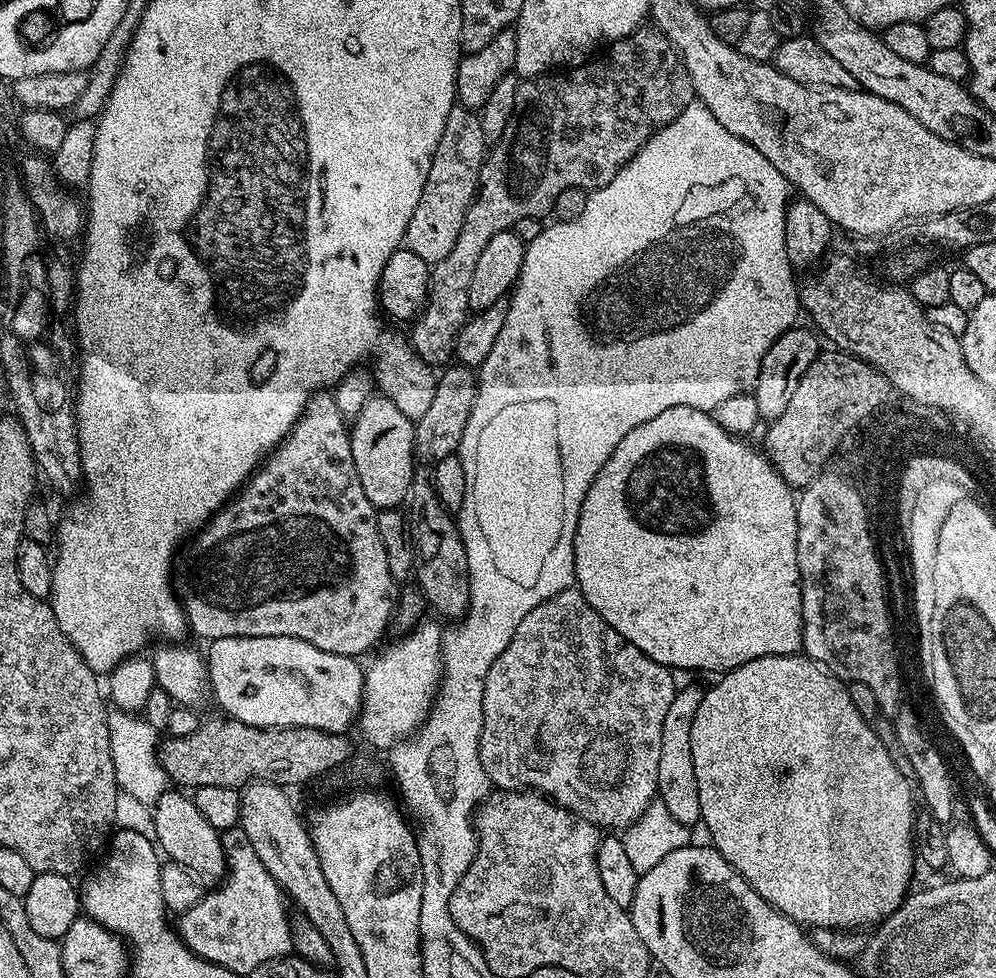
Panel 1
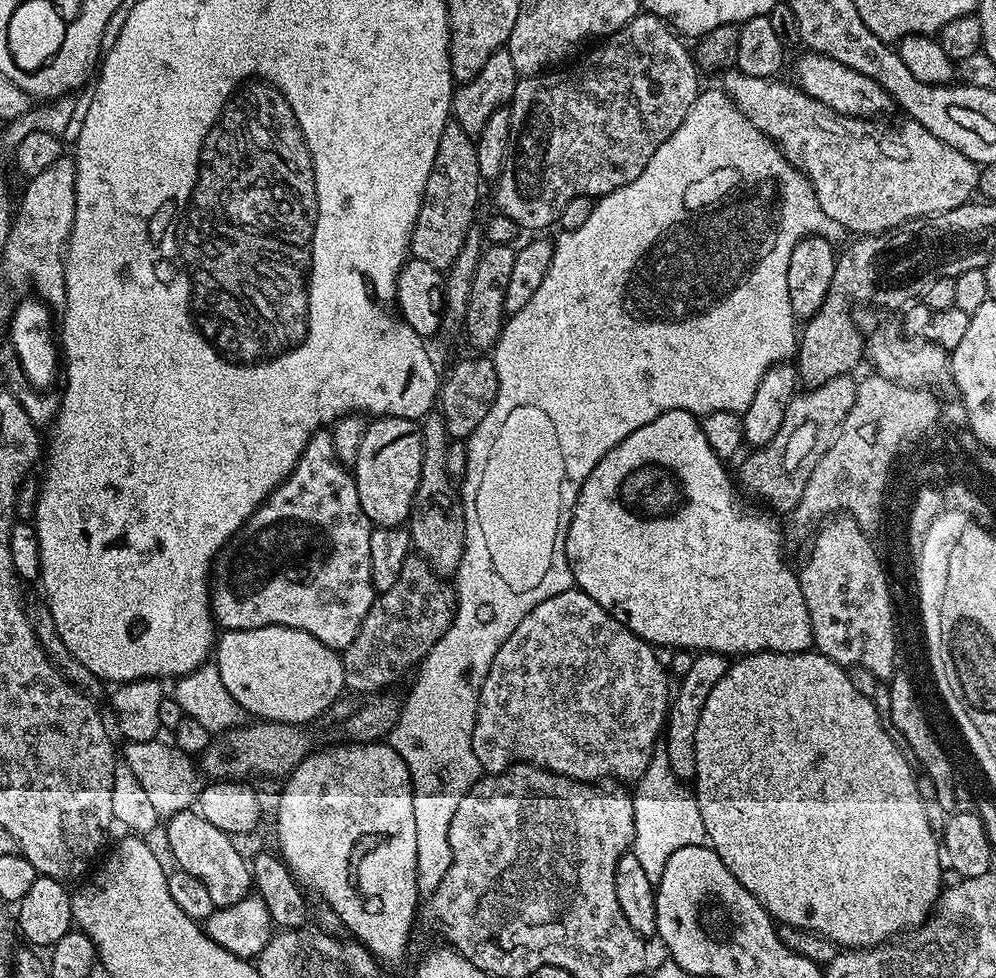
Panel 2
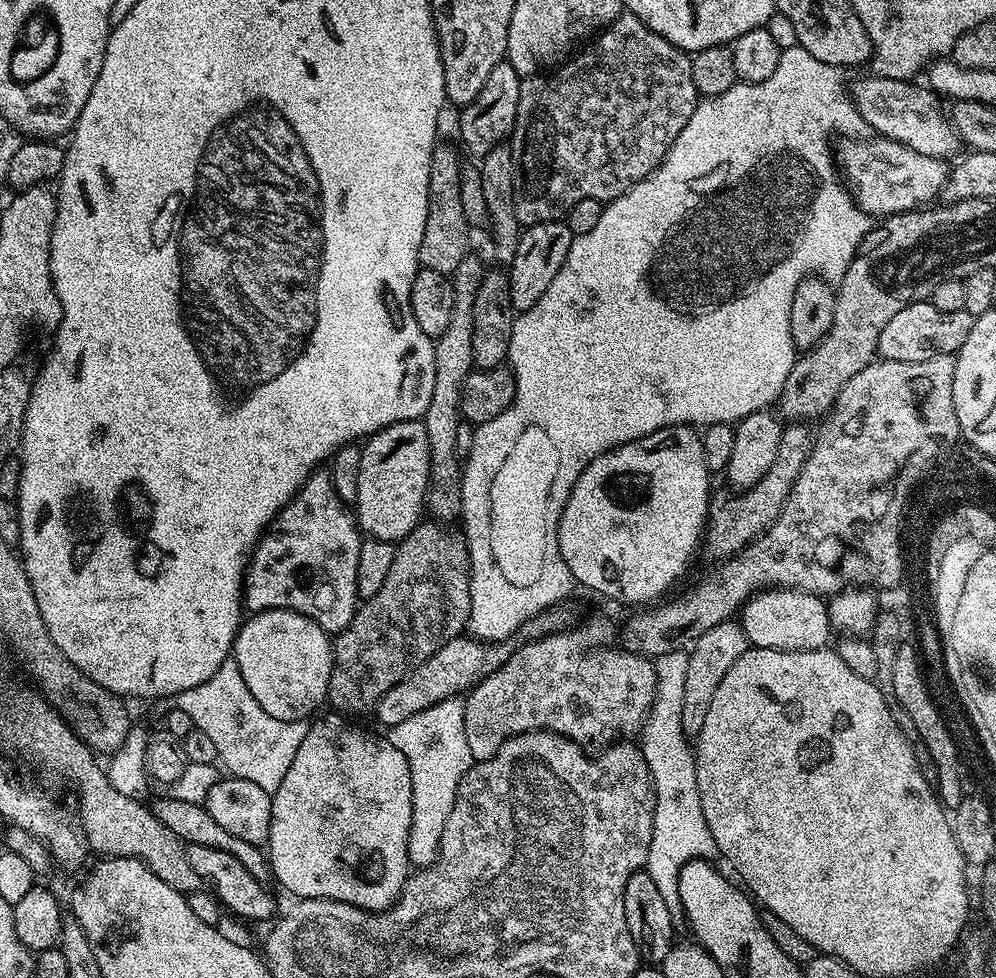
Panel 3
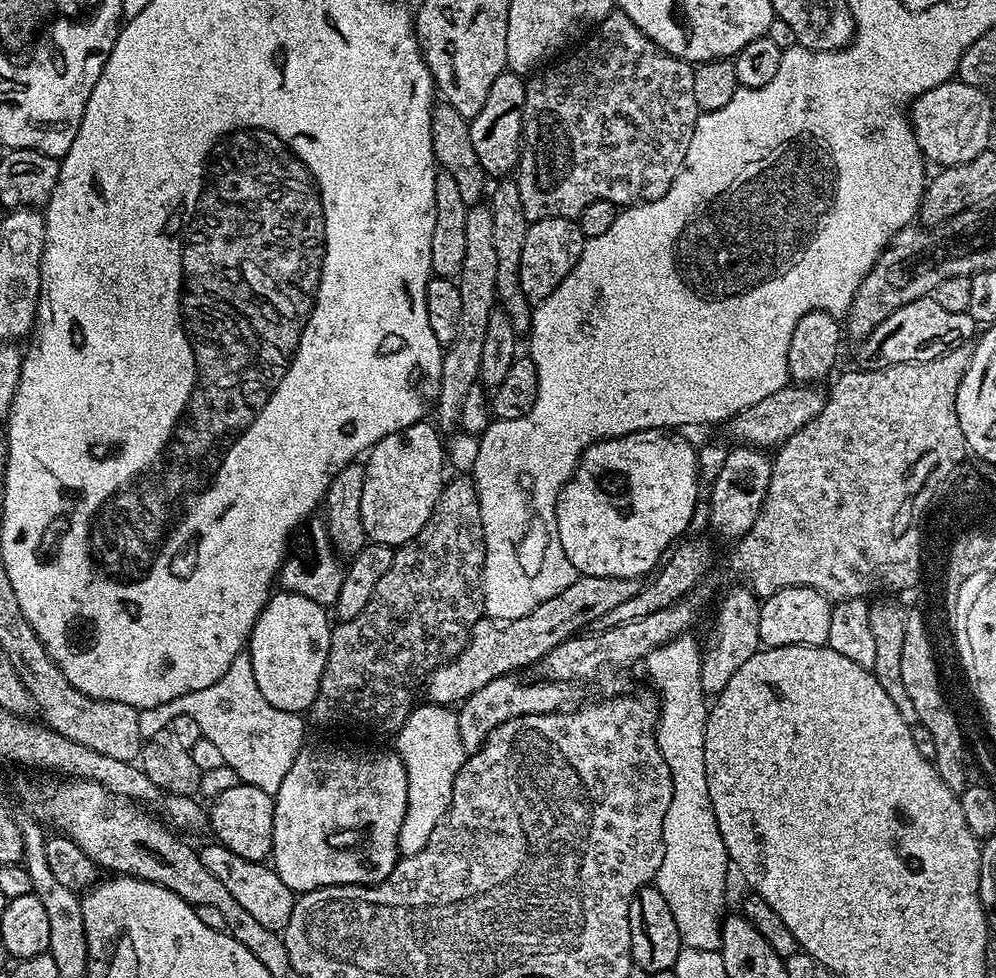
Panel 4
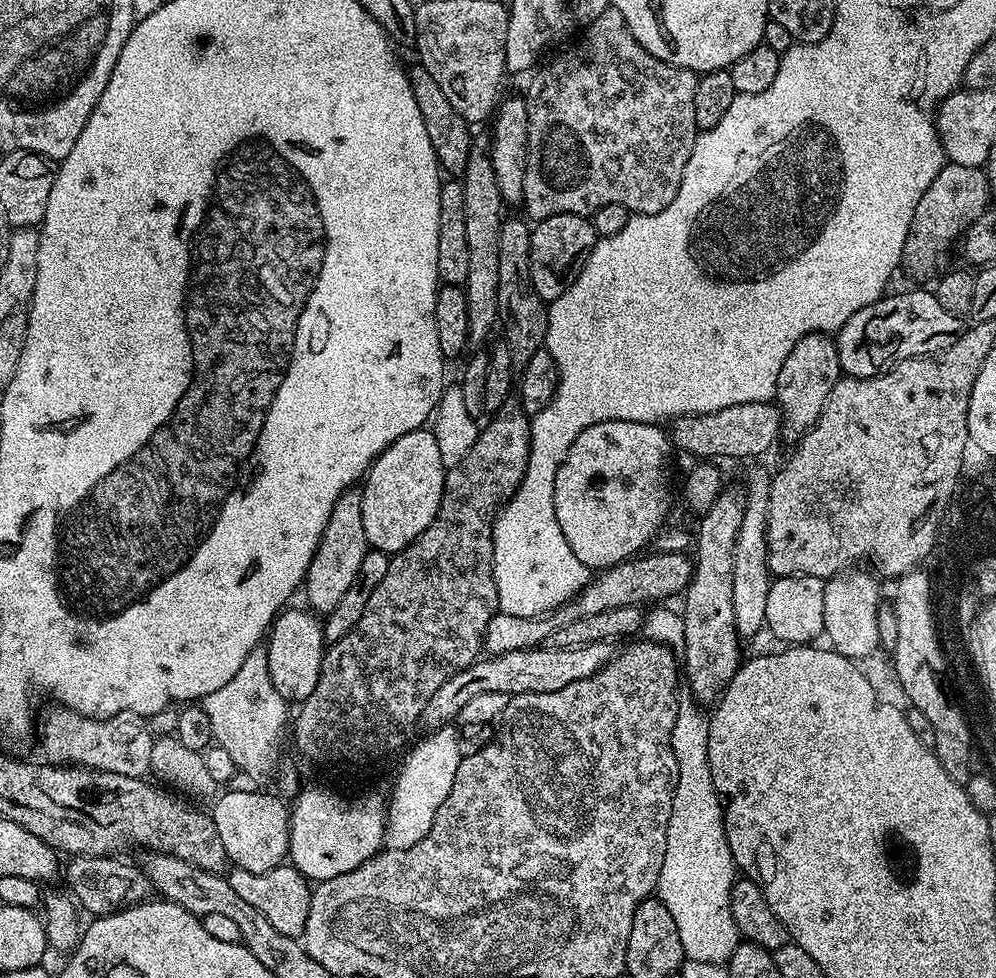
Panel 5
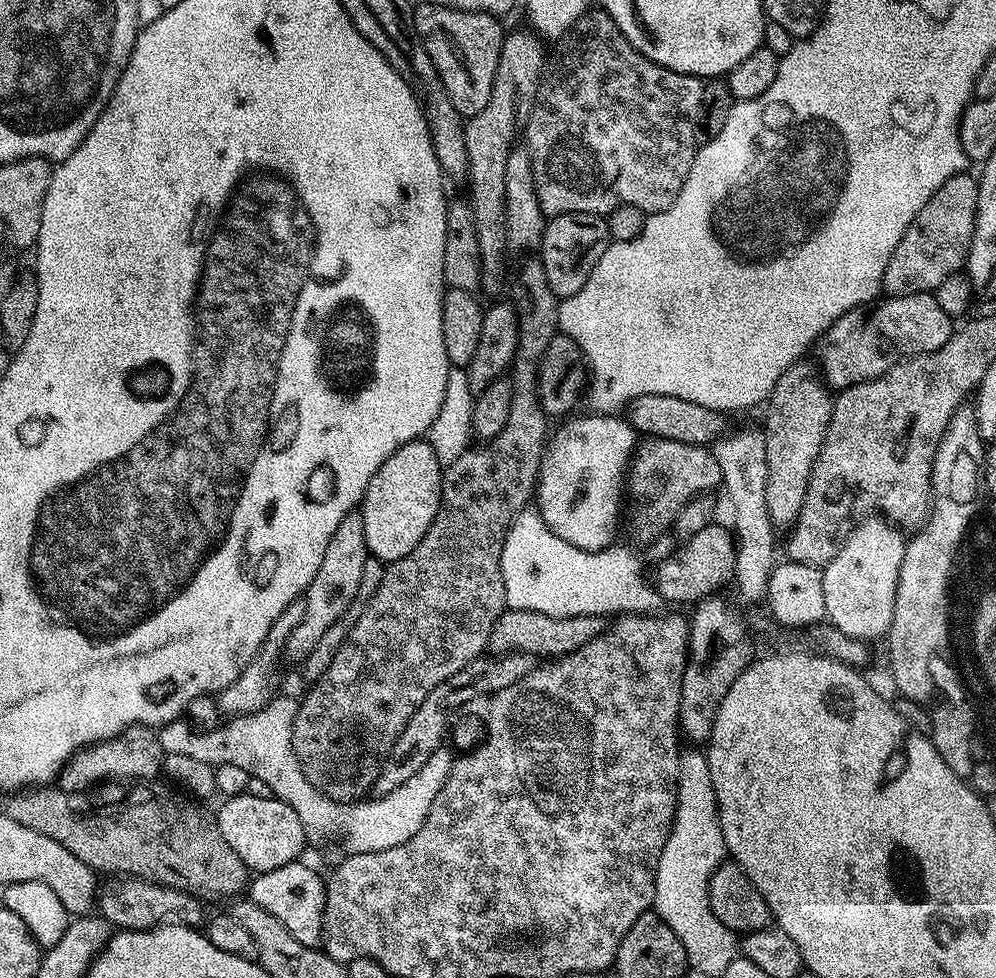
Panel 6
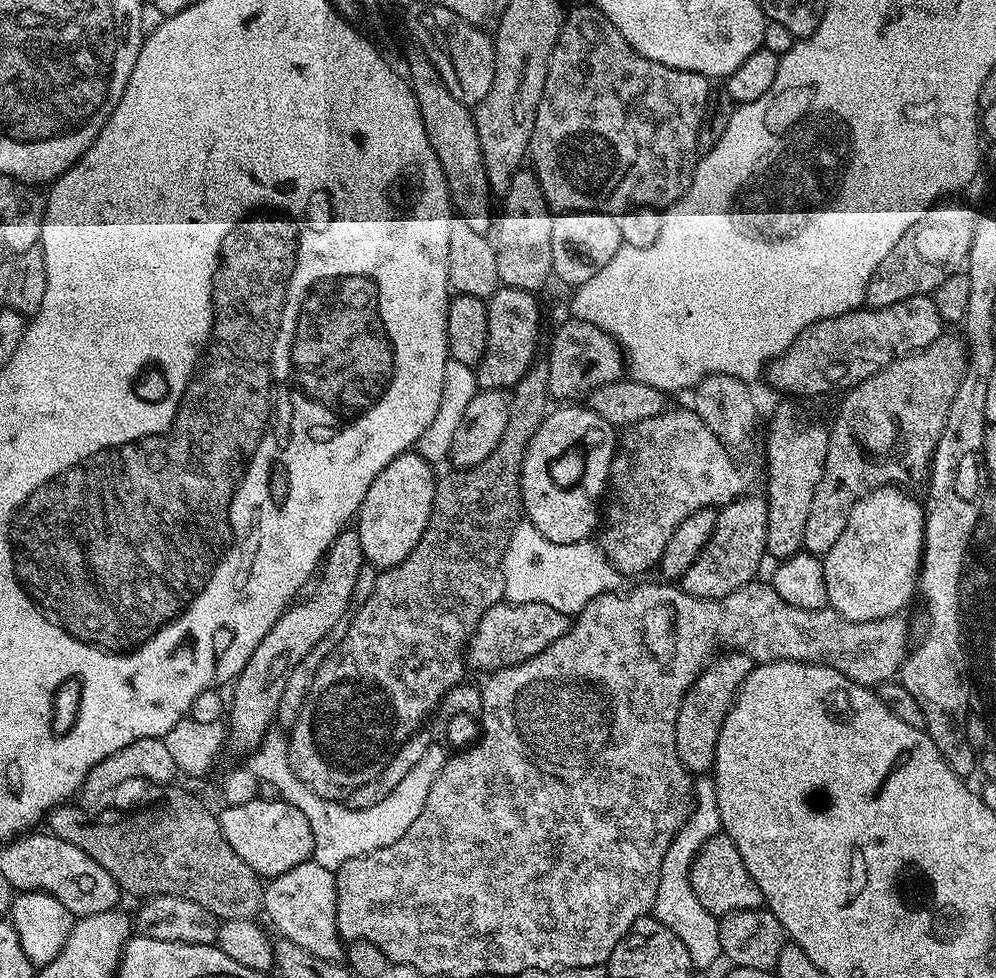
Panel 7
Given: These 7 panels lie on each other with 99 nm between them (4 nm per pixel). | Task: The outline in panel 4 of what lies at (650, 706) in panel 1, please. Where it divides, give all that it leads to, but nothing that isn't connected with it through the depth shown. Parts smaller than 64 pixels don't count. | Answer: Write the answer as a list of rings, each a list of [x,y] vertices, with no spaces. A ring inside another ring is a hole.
[[[515,675],[499,676],[494,682],[486,682],[482,690],[470,694],[459,705],[458,734],[462,734],[462,746],[465,750],[475,750],[488,739],[502,722],[510,722],[510,718],[518,718],[526,714],[542,714],[543,712],[558,712],[565,707],[565,689],[559,683],[541,679],[540,684],[527,684],[524,680],[516,680]],[[564,691],[564,692],[563,692]]]

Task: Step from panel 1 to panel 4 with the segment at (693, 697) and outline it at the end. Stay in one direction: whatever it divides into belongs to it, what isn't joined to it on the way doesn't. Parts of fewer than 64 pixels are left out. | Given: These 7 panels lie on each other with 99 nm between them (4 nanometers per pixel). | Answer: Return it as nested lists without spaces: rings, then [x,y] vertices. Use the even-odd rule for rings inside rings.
[[[740,586],[741,588],[732,588],[724,596],[724,601],[720,604],[720,609],[716,612],[716,625],[712,628],[712,641],[706,644],[700,657],[702,666],[702,690],[705,697],[715,698],[719,696],[720,691],[734,678],[736,671],[741,668],[751,656],[761,651],[760,642],[760,605],[761,601],[752,593],[751,588]]]

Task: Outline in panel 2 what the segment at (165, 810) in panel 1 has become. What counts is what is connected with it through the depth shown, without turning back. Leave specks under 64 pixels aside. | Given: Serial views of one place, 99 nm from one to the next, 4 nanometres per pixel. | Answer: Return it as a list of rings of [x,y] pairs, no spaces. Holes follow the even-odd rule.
[[[196,810],[175,813],[167,817],[166,824],[168,829],[165,830],[164,836],[168,839],[169,854],[176,859],[175,867],[186,874],[194,874],[194,878],[204,883],[216,909],[234,906],[236,902],[242,902],[242,898],[250,895],[253,891],[252,869],[246,856],[244,860],[243,854],[232,845],[235,844],[233,837],[227,832],[218,830],[218,826],[214,826],[211,822],[206,822],[206,818]]]

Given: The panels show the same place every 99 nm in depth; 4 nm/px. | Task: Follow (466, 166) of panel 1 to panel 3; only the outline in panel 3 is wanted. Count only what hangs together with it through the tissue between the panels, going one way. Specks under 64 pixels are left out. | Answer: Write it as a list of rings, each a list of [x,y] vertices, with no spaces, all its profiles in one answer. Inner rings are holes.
[[[444,142],[437,143],[436,149],[432,152],[426,230],[422,234],[420,247],[420,268],[438,270],[438,274],[446,277],[451,277],[452,272],[458,270],[460,263],[470,255],[470,248],[468,248],[470,227],[461,203],[461,153],[457,152]]]

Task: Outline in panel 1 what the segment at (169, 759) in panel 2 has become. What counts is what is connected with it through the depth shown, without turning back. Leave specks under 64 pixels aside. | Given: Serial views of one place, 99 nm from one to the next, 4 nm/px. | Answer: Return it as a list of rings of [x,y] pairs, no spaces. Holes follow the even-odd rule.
[[[117,708],[109,711],[107,728],[110,730],[111,758],[114,761],[117,789],[153,807],[170,786],[168,775],[162,769],[159,759],[160,734],[142,716]]]

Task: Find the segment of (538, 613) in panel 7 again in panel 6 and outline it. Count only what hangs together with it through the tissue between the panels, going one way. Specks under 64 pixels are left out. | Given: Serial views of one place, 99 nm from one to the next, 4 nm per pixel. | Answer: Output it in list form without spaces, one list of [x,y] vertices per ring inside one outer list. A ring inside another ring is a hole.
[[[505,610],[494,622],[488,648],[496,654],[525,652],[537,658],[555,658],[586,646],[586,642],[601,636],[605,627],[606,620],[603,615],[554,618],[530,610]]]

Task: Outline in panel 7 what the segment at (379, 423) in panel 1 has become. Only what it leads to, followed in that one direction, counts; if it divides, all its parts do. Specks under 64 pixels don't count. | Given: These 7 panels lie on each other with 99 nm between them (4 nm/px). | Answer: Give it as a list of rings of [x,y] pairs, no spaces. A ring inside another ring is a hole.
[[[409,450],[398,454],[378,478],[374,478],[366,498],[354,520],[354,531],[362,542],[364,559],[377,570],[398,566],[418,546],[428,525],[434,506],[436,481],[438,479],[433,465],[426,462],[420,453]]]

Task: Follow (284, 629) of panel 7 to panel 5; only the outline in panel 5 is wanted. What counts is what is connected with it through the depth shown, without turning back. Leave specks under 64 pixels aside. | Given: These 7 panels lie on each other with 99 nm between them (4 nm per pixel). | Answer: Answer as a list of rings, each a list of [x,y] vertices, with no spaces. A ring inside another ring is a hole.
[[[349,490],[341,494],[334,510],[330,510],[326,530],[322,530],[322,538],[308,567],[308,575],[302,585],[302,592],[308,595],[307,607],[317,614],[327,614],[334,610],[342,594],[350,590],[362,566],[362,558],[366,558],[369,551],[366,526],[362,522],[362,495],[359,491]]]

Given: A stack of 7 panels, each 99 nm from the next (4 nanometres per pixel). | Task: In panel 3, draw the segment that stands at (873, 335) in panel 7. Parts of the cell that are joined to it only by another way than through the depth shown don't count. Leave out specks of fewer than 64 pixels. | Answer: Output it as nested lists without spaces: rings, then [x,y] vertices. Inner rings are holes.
[[[921,302],[898,310],[886,326],[882,326],[882,338],[878,338],[876,347],[879,359],[894,362],[922,362],[938,354],[953,355],[960,351],[962,342],[970,335],[976,317],[966,311],[943,312],[930,302]]]

